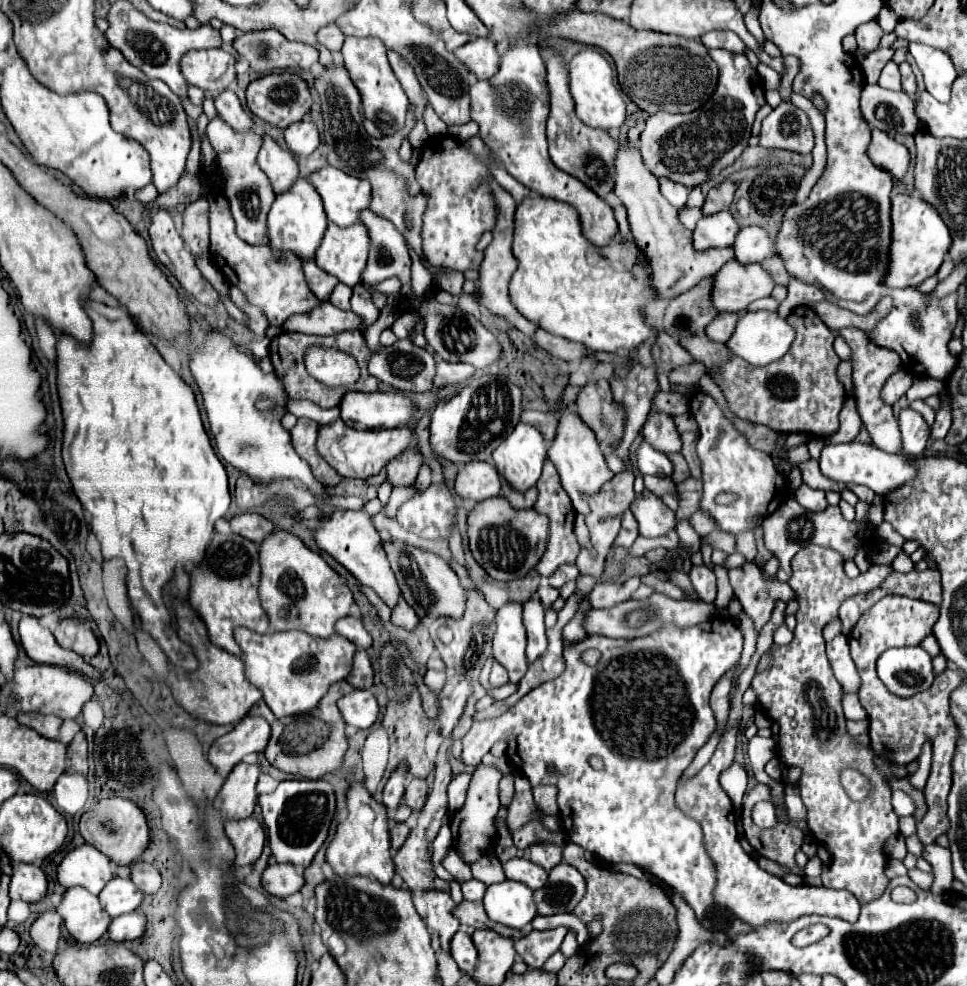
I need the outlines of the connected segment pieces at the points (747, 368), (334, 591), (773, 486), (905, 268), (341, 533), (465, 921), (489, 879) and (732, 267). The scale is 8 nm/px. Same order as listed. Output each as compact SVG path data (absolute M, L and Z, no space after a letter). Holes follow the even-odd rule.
M796 307L786 317L786 321L790 321L790 325L794 325L796 337L794 337L794 345L780 361L774 361L766 367L752 367L744 359L732 355L732 359L720 369L720 375L716 377L716 385L722 389L730 411L734 411L740 419L746 419L752 423L762 423L780 433L804 433L804 435L822 437L822 439L830 437L840 427L838 415L846 401L844 385L838 381L838 375L836 375L840 357L834 353L834 347L832 347L834 333L822 323L822 319L810 307Z
M282 529L272 531L260 545L258 563L258 597L274 631L300 629L308 635L330 637L336 621L350 613L354 603L350 589L342 583L340 575L316 551L310 551L296 535Z
M696 393L690 399L690 411L700 427L698 439L698 459L702 461L702 481L704 481L704 497L702 509L710 511L718 521L722 531L738 535L746 529L752 529L750 519L754 515L770 515L782 501L786 499L786 483L780 481L780 473L772 463L768 453L756 451L748 445L748 441L734 429L734 425L724 417L720 407L710 395ZM732 491L738 495L734 503L718 505L716 493Z
M918 195L892 197L892 233L890 233L890 269L886 271L886 287L904 289L918 287L924 279L936 275L946 251L950 249L950 231L932 205Z
M372 499L362 511L336 511L330 517L322 517L324 523L314 531L314 539L320 549L342 563L362 585L372 587L380 595L380 599L390 609L394 609L400 599L400 587L382 549L382 539L370 521L370 517L378 511L382 511L382 503L378 499Z
M464 899L452 913L454 913L454 917L462 925L470 925L474 929L486 929L488 927L488 929L500 933L502 937L510 937L514 941L520 939L520 937L524 937L524 933L526 933L526 931L516 931L516 929L510 929L510 927L502 927L502 925L490 921L488 915L486 915L486 911L484 911L482 901L466 901Z
M484 855L480 861L472 863L470 865L472 869L472 875L480 881L484 881L486 885L492 885L492 883L502 883L506 877L504 877L504 871L502 871L502 865L498 861L498 857L488 857Z
M736 259L726 261L714 277L714 309L744 313L746 307L762 297L770 297L774 281L772 277L758 265L742 265Z

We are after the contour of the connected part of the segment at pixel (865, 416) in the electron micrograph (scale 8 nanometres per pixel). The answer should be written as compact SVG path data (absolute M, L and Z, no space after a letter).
M844 327L844 329L838 331L838 335L850 345L850 349L854 353L854 393L856 393L856 403L858 403L860 419L862 419L866 431L870 433L872 443L878 449L886 451L886 453L900 453L902 441L900 441L900 429L898 429L896 417L892 415L892 407L886 405L880 399L880 389L886 383L886 379L892 373L902 369L902 361L900 361L898 353L874 345L870 341L870 337L862 329L856 329L856 327Z

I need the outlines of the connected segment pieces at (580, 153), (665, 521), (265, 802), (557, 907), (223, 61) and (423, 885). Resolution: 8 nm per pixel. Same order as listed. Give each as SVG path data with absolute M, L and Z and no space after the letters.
M548 49L546 55L548 55L548 63L546 63L548 85L550 85L550 95L552 95L550 117L546 123L550 159L558 169L566 171L568 175L574 175L576 179L580 179L584 185L588 185L596 195L604 199L614 189L614 153L618 153L620 143L612 139L608 131L592 129L584 125L582 121L578 121L574 113L574 101L568 89L568 79L566 79L568 71L562 63L562 57L556 55L552 49Z
M644 491L644 495L632 503L630 511L640 525L640 535L644 537L662 537L676 525L674 511L670 511L662 503L662 499L658 499L650 491Z
M292 779L282 781L274 793L260 795L258 803L262 807L264 825L268 831L268 843L274 859L278 863L292 863L308 867L316 851L328 835L330 821L336 811L336 797L330 783L318 779Z
M560 863L548 873L548 881L542 889L534 891L534 903L538 915L572 913L578 901L586 893L586 881L572 865Z
M196 49L186 53L180 61L180 69L184 79L200 87L202 91L210 91L212 95L224 91L230 83L236 81L234 55L226 49Z
M446 739L440 749L438 749L438 755L436 755L436 775L434 775L434 783L432 783L432 789L428 793L428 799L426 799L426 805L422 807L422 813L416 815L416 827L410 831L408 839L404 841L404 845L398 849L398 853L394 855L394 867L396 867L396 873L404 879L404 883L410 887L410 889L442 889L442 891L448 891L448 881L440 879L434 869L432 869L432 841L442 825L442 819L446 817L448 813L448 797L446 797L446 787L452 779L452 771L450 771L450 763L448 763L448 749L450 749L450 743L452 739Z

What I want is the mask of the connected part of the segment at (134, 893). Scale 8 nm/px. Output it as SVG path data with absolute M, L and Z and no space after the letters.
M114 877L110 879L104 889L100 891L100 903L104 907L104 911L110 917L118 917L124 913L132 913L138 909L138 905L142 903L144 895L142 891L130 881L130 879L122 879L122 877Z

